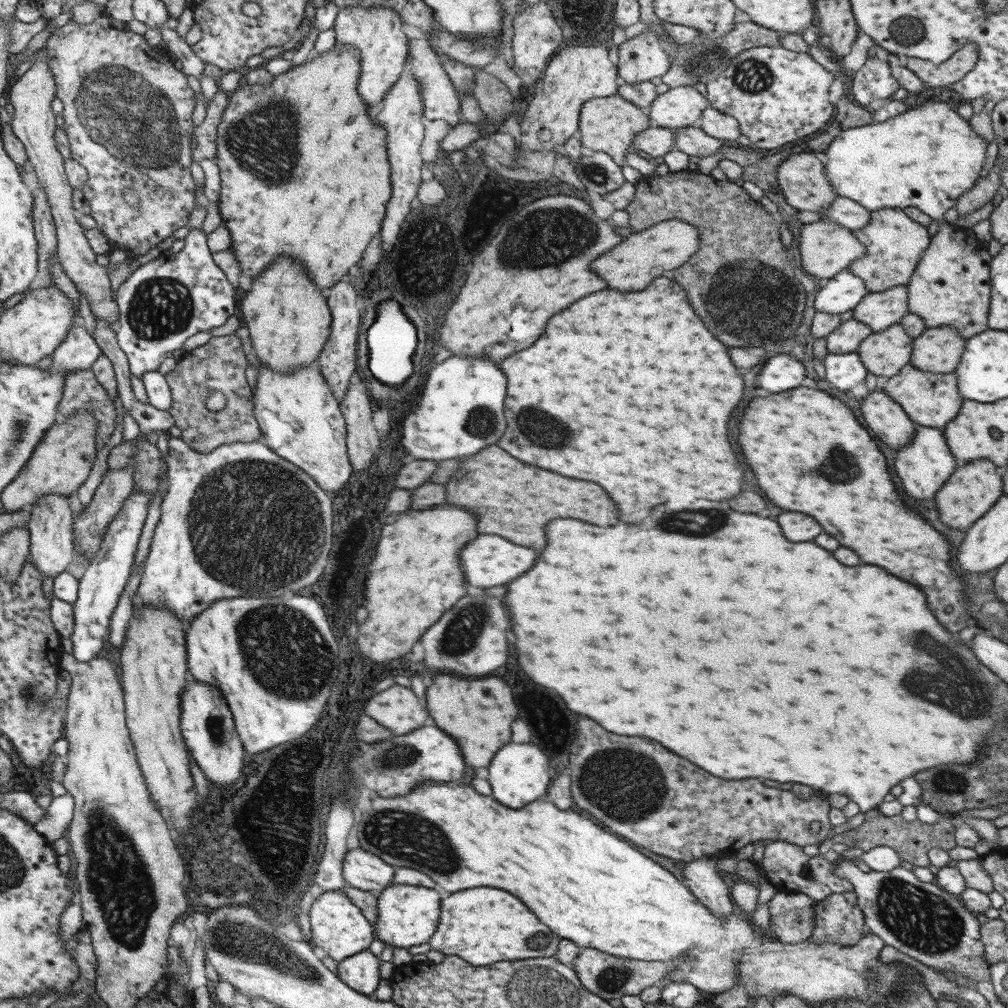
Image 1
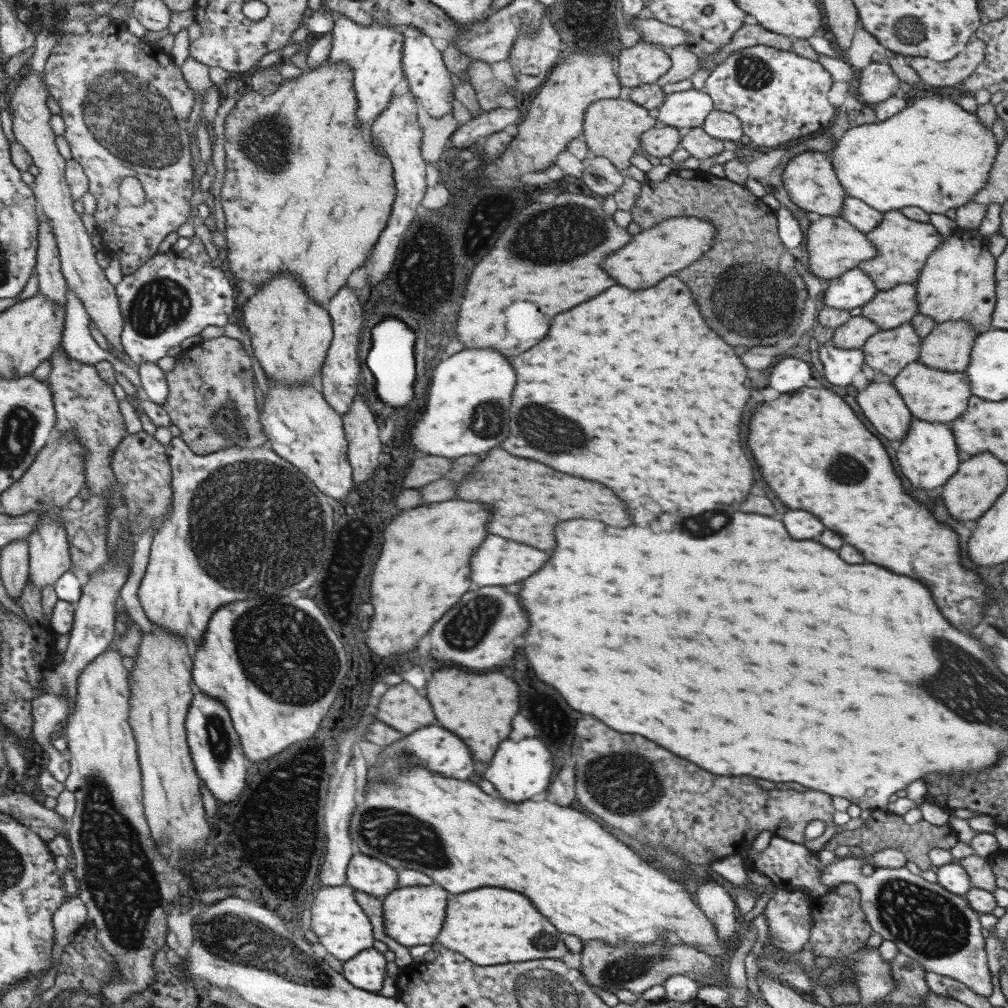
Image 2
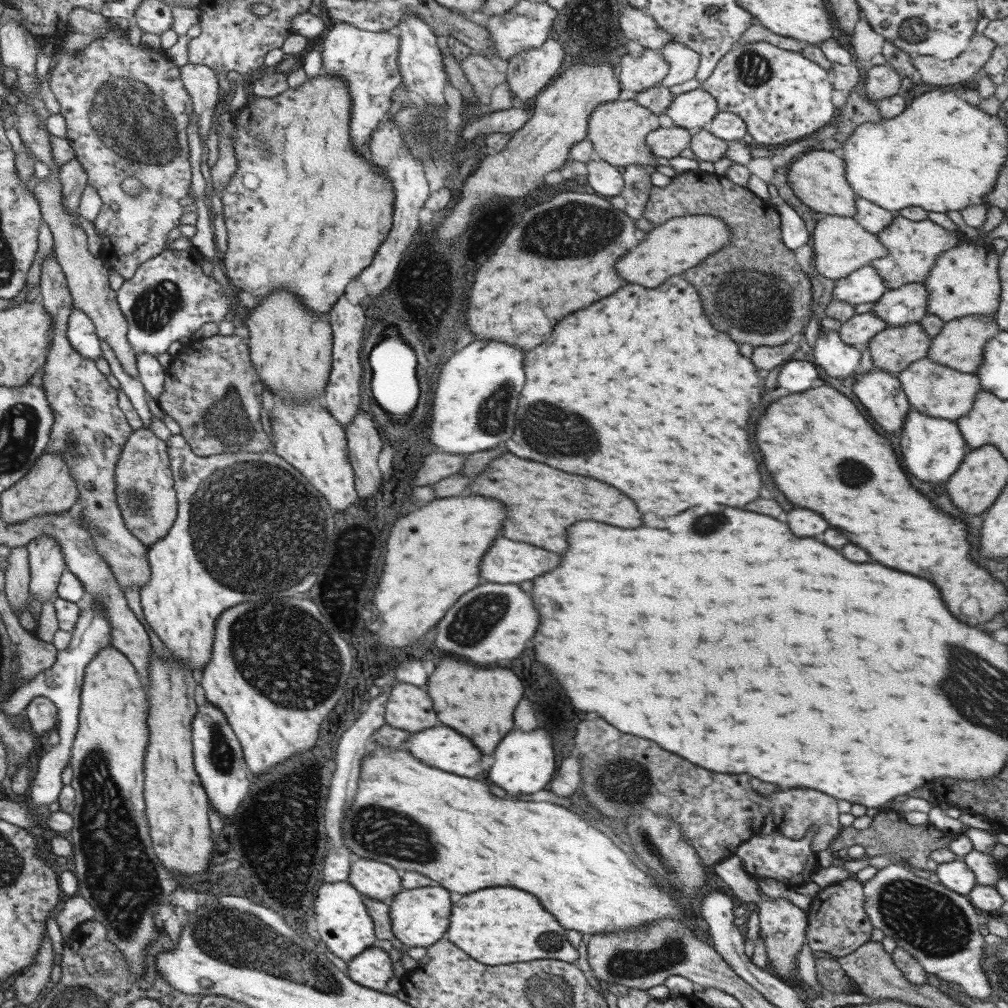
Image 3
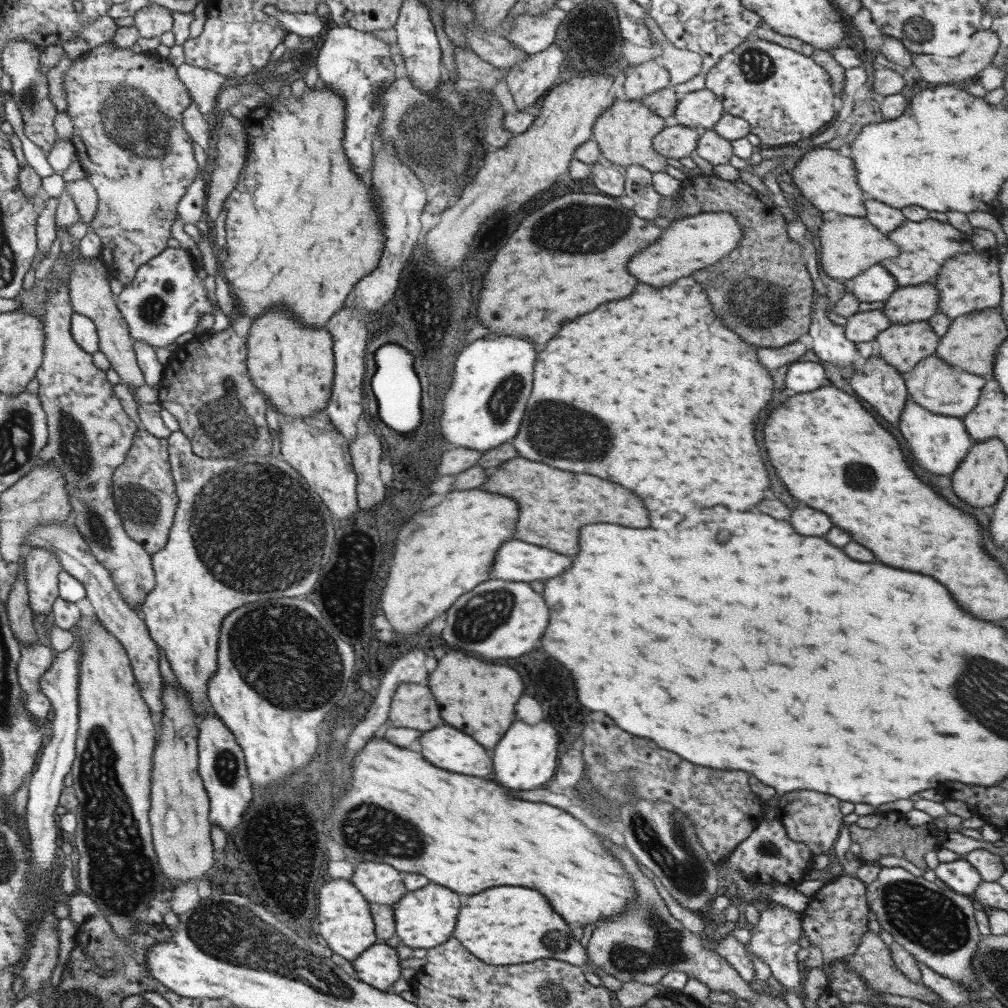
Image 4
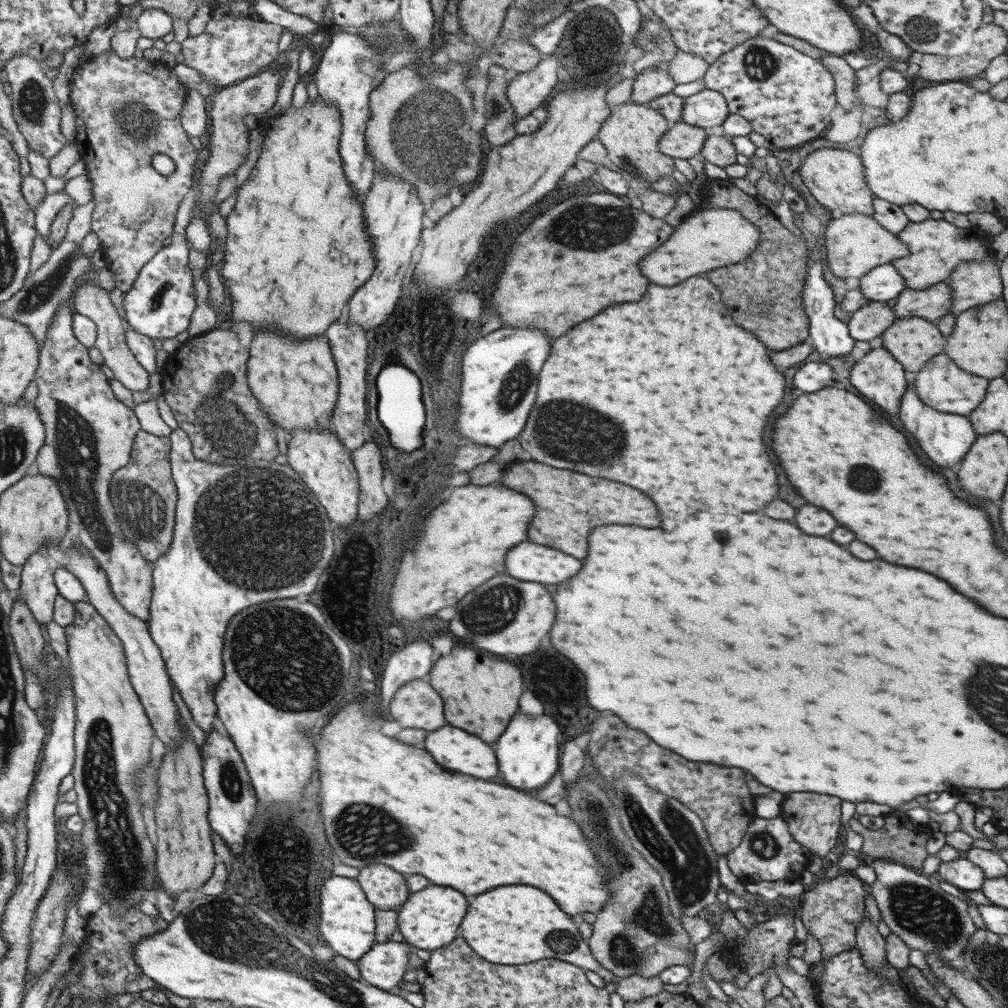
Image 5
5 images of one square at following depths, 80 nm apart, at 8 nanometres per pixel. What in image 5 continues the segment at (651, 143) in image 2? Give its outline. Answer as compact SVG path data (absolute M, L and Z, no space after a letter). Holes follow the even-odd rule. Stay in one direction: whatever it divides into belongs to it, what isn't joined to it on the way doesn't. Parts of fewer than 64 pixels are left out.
M685 122L670 123L663 137L657 141L657 150L671 159L697 157L705 141L705 132Z

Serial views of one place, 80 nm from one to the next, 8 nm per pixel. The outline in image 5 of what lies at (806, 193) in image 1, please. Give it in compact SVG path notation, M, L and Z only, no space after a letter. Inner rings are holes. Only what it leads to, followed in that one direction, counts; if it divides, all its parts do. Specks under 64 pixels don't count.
M819 148L807 154L799 167L799 176L809 194L827 210L839 210L841 214L859 213L871 215L873 194L865 186L861 158L853 152L837 148Z

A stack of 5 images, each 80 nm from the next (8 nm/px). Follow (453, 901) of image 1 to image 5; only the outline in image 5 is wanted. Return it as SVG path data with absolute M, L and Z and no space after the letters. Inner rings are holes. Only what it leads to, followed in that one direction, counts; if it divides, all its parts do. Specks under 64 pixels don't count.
M501 886L475 896L469 902L465 920L461 922L459 936L465 938L473 952L493 964L517 965L557 959L585 971L592 970L604 982L614 981L614 974L593 958L586 939L581 938L571 917L561 912L545 892L531 886Z

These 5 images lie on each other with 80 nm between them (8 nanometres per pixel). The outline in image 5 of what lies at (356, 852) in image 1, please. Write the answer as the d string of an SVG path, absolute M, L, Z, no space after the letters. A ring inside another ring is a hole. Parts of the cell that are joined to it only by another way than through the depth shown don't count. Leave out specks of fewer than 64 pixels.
M383 864L362 866L355 879L365 898L379 910L399 910L410 894L405 876Z

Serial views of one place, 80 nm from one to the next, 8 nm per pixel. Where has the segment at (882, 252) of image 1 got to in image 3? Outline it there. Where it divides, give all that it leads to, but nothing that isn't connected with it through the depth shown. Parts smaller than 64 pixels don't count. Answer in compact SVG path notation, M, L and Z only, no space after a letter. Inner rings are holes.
M895 212L893 220L889 223L889 226L886 226L876 235L881 241L881 244L883 244L887 249L888 253L887 256L881 259L871 261L869 265L871 265L877 271L877 274L881 276L887 289L896 289L907 283L922 283L927 278L929 269L933 266L933 263L935 263L935 259L946 250L953 248L956 241L961 242L961 236L959 236L959 240L956 240L954 232L942 228L941 226L929 221L929 219L915 222L903 218L897 212Z

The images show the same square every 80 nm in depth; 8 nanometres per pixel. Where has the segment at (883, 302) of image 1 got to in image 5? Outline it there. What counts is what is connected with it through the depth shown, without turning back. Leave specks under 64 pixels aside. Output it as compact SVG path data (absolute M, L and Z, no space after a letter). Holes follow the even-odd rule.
M945 283L932 284L925 290L905 288L892 306L894 318L916 316L934 322L944 314L950 314L951 289Z

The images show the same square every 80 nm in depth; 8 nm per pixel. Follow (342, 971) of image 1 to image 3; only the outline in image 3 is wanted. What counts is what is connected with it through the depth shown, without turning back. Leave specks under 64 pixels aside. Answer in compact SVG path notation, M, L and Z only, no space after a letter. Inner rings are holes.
M369 947L347 962L349 978L376 991L386 990L385 982L393 977L389 954L380 947Z

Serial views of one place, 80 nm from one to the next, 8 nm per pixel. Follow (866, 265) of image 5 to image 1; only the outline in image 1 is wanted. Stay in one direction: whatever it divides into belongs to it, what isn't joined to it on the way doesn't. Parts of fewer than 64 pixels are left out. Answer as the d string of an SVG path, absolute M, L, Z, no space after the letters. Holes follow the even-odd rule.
M818 219L816 222L804 224L797 242L799 242L800 266L807 275L813 275L821 281L833 278L854 261L861 259L865 253L864 246L852 231L829 219Z

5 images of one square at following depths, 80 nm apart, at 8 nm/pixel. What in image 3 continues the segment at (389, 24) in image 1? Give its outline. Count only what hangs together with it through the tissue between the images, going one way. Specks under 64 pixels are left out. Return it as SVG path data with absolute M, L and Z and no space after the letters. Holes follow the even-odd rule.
M333 22L320 44L321 72L338 76L346 82L350 96L349 139L357 155L368 157L368 141L373 129L384 121L391 108L392 90L400 84L401 76L396 63L398 36L387 31L369 32L346 22Z

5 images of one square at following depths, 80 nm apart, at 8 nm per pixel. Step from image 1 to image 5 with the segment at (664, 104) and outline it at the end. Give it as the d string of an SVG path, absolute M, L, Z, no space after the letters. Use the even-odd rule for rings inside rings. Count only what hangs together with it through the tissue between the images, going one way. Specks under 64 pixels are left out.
M703 89L684 99L682 115L679 122L705 129L719 126L729 111L722 94Z

